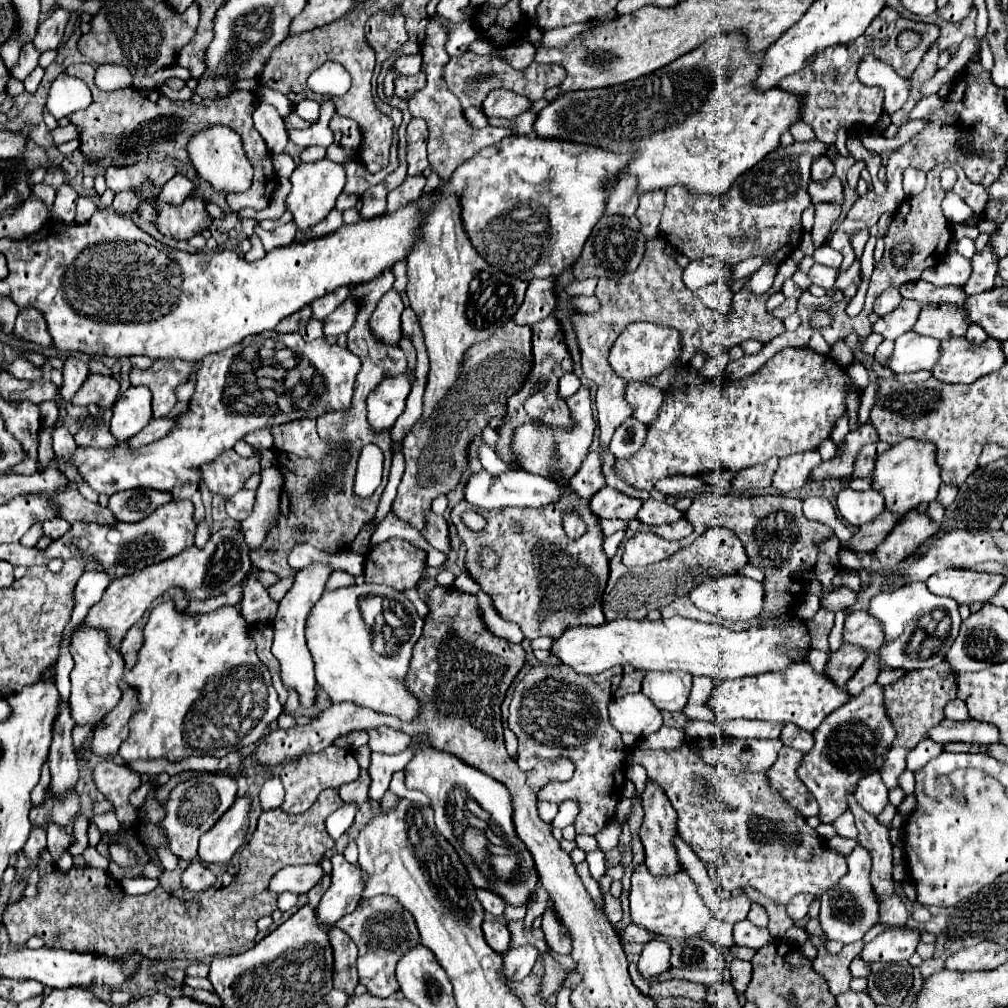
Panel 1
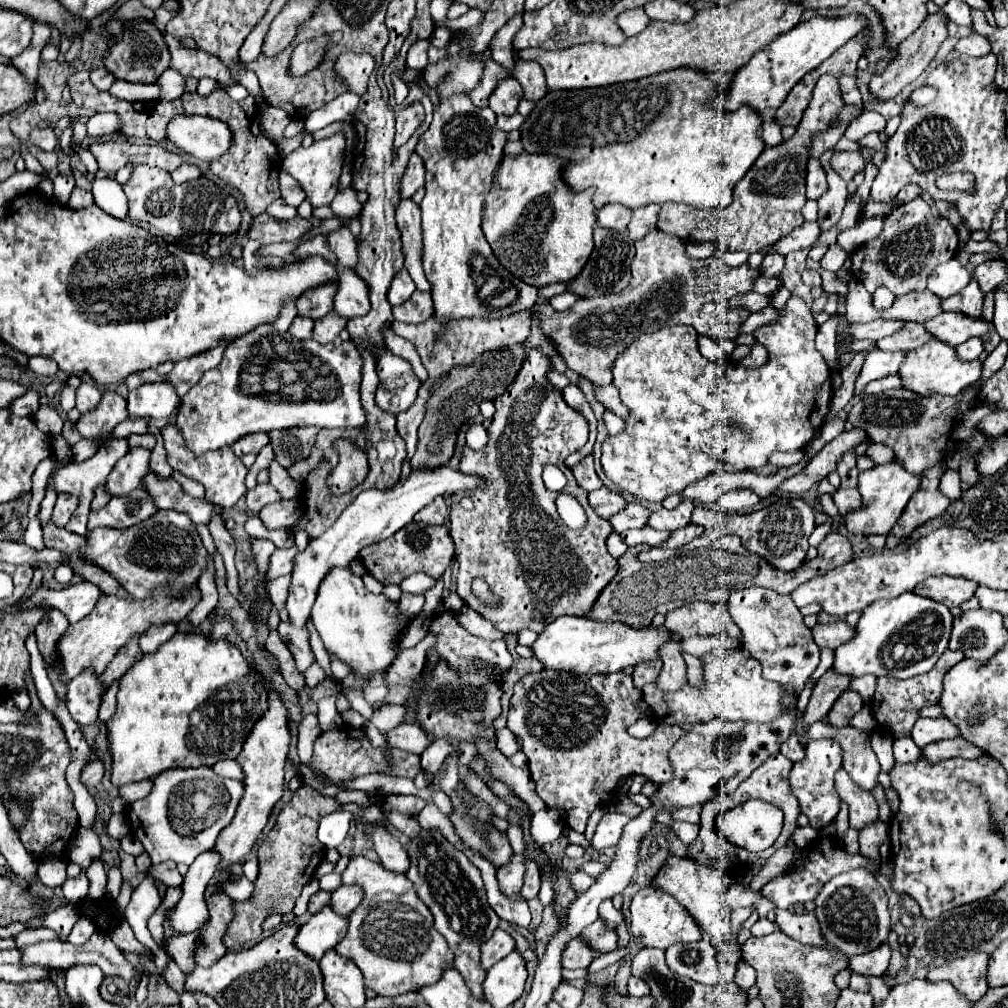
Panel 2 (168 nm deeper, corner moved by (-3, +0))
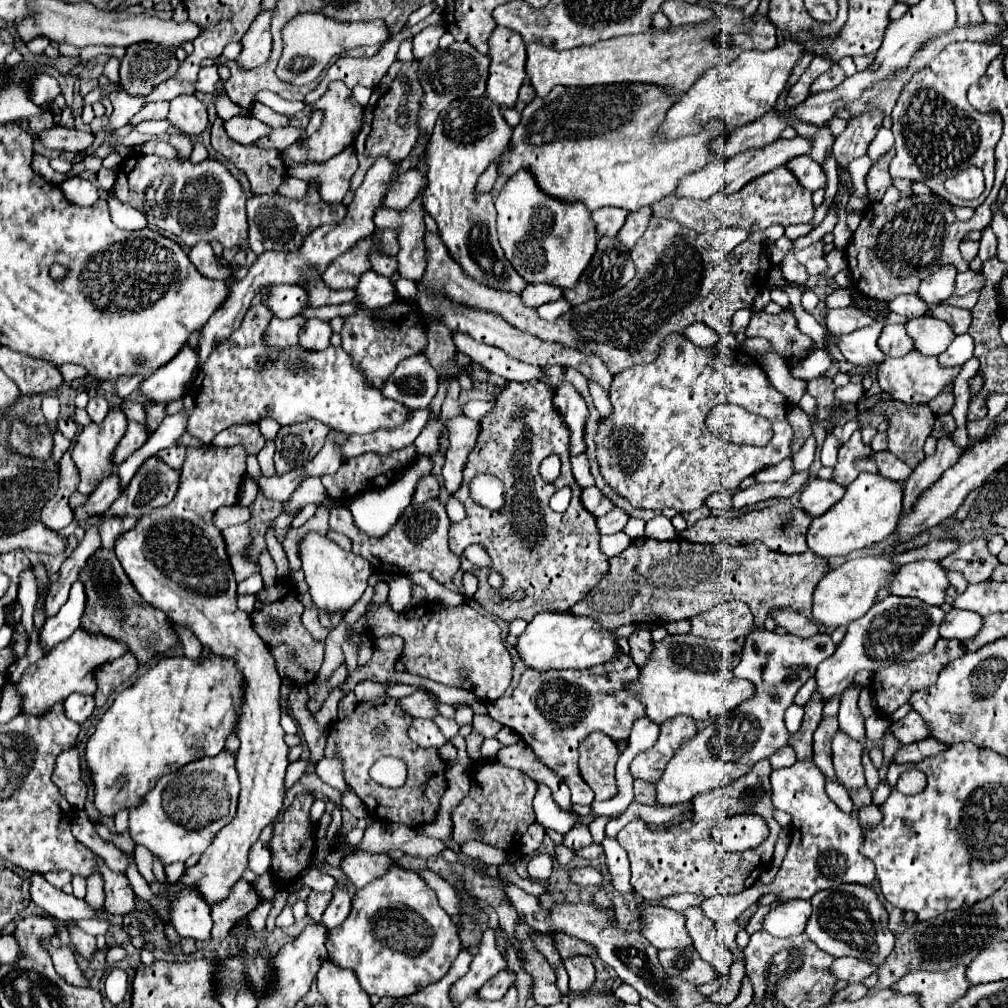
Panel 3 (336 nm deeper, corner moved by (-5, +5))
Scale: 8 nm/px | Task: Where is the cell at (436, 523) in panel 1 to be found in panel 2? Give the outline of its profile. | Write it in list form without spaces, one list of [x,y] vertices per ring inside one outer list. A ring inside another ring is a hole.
[[[435,497],[435,501],[431,501],[431,505],[423,507],[415,515],[415,521],[423,521],[429,525],[441,525],[445,521],[445,515],[447,515],[447,505],[445,505],[443,497]]]

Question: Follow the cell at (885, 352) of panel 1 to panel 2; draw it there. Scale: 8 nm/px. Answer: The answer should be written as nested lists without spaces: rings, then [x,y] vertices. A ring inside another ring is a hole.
[[[905,323],[903,329],[893,333],[891,337],[885,337],[883,341],[877,341],[877,347],[881,351],[911,351],[927,343],[931,335],[925,331],[921,323]]]

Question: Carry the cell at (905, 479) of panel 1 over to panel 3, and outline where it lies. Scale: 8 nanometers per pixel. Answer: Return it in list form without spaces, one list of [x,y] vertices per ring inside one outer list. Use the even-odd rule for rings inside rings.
[[[861,472],[857,480],[847,486],[847,496],[839,500],[833,508],[829,508],[823,516],[813,518],[811,528],[807,532],[809,550],[831,558],[831,556],[847,556],[853,550],[861,550],[875,542],[881,542],[889,534],[893,534],[901,514],[903,514],[903,482],[889,480],[877,472]]]

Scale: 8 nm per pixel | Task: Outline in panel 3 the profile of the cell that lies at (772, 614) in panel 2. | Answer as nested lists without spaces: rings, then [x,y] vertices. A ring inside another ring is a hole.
[[[753,624],[745,636],[741,662],[733,672],[735,676],[747,678],[755,684],[755,698],[737,706],[733,712],[715,718],[705,730],[699,730],[691,738],[691,744],[689,738],[679,744],[665,768],[665,774],[657,782],[655,806],[679,806],[717,786],[727,786],[745,776],[759,760],[769,758],[779,748],[787,746],[791,732],[785,726],[785,710],[793,704],[797,690],[833,652],[835,642],[829,634],[817,634],[805,640],[793,634],[777,634],[765,626]]]

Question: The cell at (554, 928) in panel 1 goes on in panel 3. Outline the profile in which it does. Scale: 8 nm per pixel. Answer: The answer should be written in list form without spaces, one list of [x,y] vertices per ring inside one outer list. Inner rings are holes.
[[[571,956],[565,960],[569,972],[569,988],[575,992],[587,992],[595,980],[595,968],[589,956]]]

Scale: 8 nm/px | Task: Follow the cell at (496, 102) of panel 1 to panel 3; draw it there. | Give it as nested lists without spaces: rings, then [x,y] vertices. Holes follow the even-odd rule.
[[[497,26],[489,38],[489,80],[485,96],[501,108],[513,108],[517,92],[527,78],[525,44],[521,36],[509,28]]]

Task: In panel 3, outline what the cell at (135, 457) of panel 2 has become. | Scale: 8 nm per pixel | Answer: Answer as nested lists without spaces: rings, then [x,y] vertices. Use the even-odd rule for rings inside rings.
[[[113,472],[111,476],[107,476],[105,480],[101,480],[101,484],[97,486],[97,490],[89,496],[87,504],[83,508],[75,508],[75,516],[77,520],[85,520],[87,516],[91,514],[105,514],[111,504],[123,494],[123,488],[121,488],[121,482],[119,482],[119,476]]]

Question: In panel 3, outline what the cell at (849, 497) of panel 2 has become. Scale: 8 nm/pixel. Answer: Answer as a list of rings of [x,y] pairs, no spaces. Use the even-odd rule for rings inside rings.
[[[815,478],[801,492],[801,504],[803,504],[803,510],[809,512],[811,516],[821,516],[835,502],[839,502],[841,496],[845,496],[845,486],[841,486],[833,480]]]

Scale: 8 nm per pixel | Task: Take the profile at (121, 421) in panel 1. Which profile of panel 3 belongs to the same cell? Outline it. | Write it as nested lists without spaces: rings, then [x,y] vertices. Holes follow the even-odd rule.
[[[185,344],[181,352],[169,360],[169,364],[161,366],[153,376],[143,380],[141,384],[141,396],[147,402],[155,404],[169,404],[173,400],[179,400],[189,392],[191,382],[197,374],[197,356],[191,346]]]

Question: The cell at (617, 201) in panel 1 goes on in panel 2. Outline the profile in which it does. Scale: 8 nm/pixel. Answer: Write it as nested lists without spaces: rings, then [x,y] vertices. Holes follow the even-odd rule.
[[[609,203],[597,211],[597,225],[605,229],[625,231],[629,221],[631,221],[631,209],[617,203]]]

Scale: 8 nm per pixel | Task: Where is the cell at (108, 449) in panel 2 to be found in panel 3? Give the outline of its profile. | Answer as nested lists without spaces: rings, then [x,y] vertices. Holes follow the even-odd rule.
[[[129,422],[125,436],[119,440],[117,448],[113,450],[113,456],[111,456],[113,468],[119,468],[119,464],[121,464],[127,456],[131,456],[133,450],[137,450],[137,448],[141,448],[141,446],[145,444],[145,440],[147,440],[145,428],[143,428],[141,424],[137,424],[137,422]]]

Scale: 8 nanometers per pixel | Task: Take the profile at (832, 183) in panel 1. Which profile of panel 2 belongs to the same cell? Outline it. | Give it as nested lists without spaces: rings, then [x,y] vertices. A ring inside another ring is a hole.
[[[811,159],[807,163],[807,197],[809,199],[819,199],[827,191],[827,181],[825,181],[825,171],[817,159]]]

